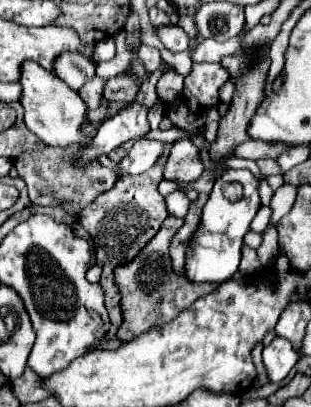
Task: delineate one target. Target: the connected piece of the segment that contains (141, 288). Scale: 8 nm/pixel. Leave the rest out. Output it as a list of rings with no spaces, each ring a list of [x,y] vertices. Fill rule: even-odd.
[[[169,215],[161,225],[159,233],[139,251],[139,257],[115,269],[115,285],[119,285],[121,309],[123,309],[123,323],[119,325],[117,331],[117,337],[121,341],[131,341],[141,333],[145,333],[147,329],[151,329],[153,325],[163,325],[175,319],[177,313],[191,307],[191,303],[195,303],[199,297],[213,293],[217,289],[217,285],[195,285],[193,281],[187,281],[183,273],[173,271],[169,245],[171,245],[171,237],[179,231],[181,225],[183,219]]]

